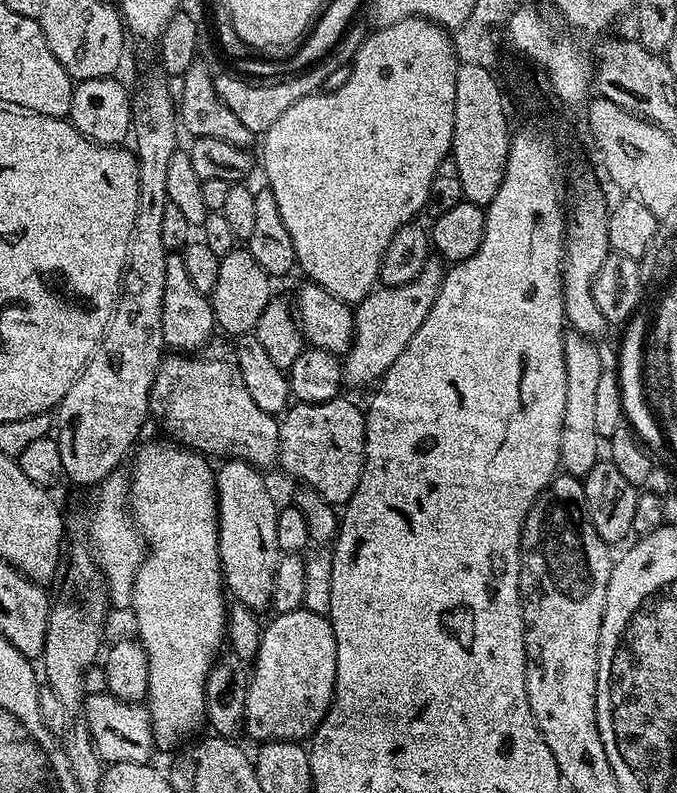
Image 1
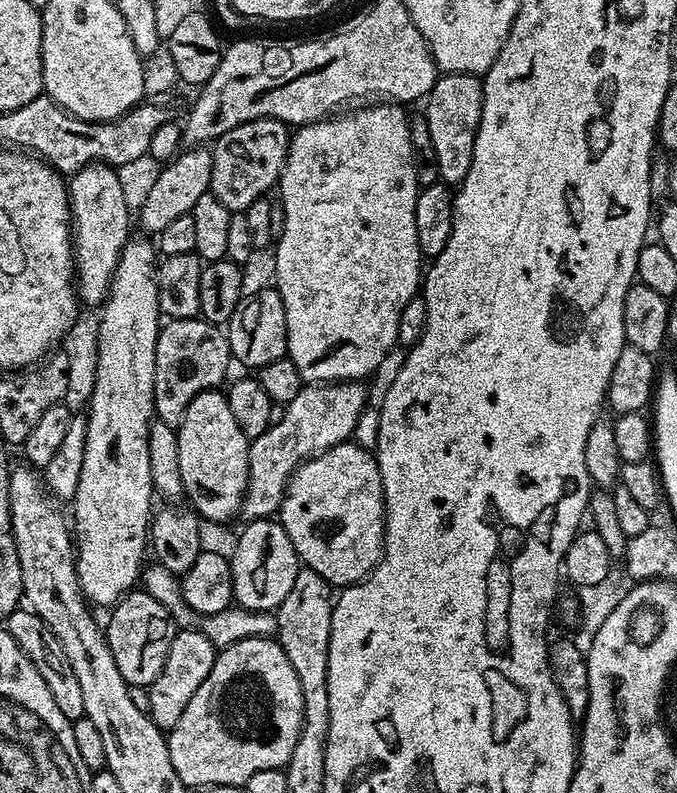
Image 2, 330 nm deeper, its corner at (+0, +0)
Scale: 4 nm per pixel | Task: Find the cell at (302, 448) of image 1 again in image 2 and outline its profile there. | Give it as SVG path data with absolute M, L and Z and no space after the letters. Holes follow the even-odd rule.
M345 442L336 444L333 448L328 448L316 456L311 456L297 466L295 474L288 480L288 489L284 491L278 519L286 530L286 534L290 534L290 542L294 542L294 550L300 555L300 563L303 567L314 570L327 584L340 590L347 588L350 584L359 584L365 576L369 576L376 569L377 564L380 563L380 557L384 554L384 491L382 490L382 474L375 455L360 444Z

